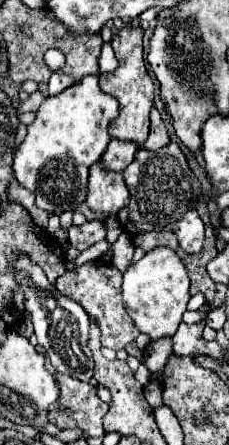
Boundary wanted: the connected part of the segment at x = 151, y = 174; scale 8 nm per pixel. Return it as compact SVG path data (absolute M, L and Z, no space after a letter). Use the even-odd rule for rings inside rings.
M170 142L168 146L150 152L138 148L132 164L122 172L126 186L130 190L130 202L118 212L118 220L128 234L150 232L150 230L170 230L176 234L178 244L186 252L200 252L204 242L204 224L196 212L196 200L202 196L200 182L190 170L184 152L178 144Z

